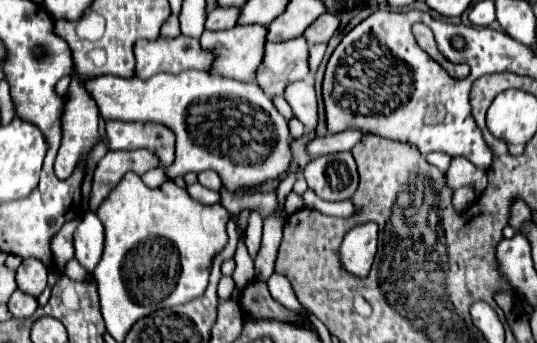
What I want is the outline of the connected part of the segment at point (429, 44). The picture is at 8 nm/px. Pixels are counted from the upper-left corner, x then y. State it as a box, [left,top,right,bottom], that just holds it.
[413,24,441,56]

